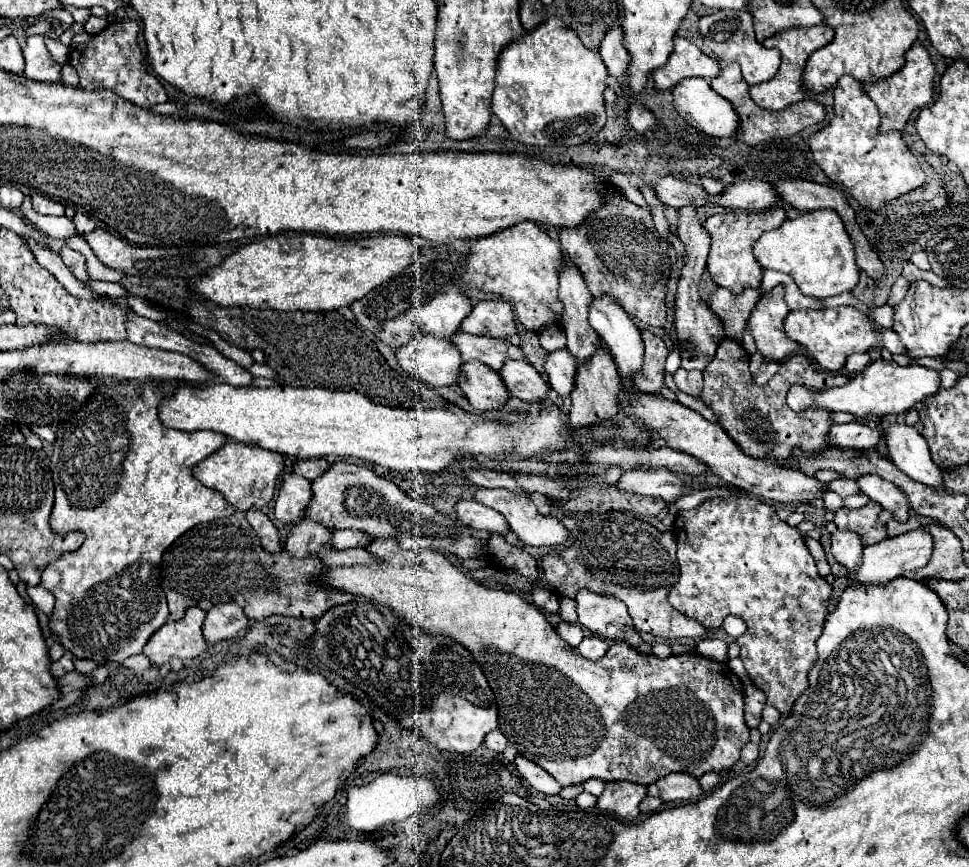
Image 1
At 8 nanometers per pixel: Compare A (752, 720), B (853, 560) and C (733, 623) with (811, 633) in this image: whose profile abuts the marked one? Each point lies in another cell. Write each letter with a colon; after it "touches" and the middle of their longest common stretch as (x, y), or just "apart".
A: touches (760, 690)
B: apart
C: touches (738, 618)

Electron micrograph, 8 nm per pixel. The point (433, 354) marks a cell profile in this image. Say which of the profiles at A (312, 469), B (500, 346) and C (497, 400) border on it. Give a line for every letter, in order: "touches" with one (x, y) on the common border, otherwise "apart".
A: apart
B: touches (457, 349)
C: touches (459, 373)

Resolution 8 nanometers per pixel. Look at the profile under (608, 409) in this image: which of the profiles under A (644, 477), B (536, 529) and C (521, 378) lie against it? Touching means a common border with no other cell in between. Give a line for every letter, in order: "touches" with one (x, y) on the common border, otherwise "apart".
A: apart
B: apart
C: apart

